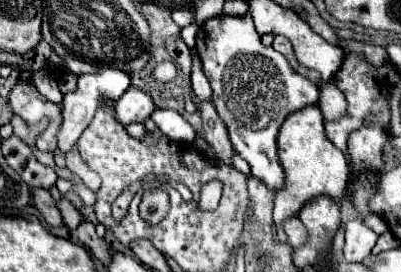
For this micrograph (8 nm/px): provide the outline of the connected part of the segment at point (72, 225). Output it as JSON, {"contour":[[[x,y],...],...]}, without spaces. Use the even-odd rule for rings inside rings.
{"contour":[[[62,198],[62,200],[58,202],[58,210],[60,210],[60,214],[62,214],[64,226],[66,226],[68,230],[76,230],[76,226],[82,222],[82,214],[80,214],[66,198]]]}

